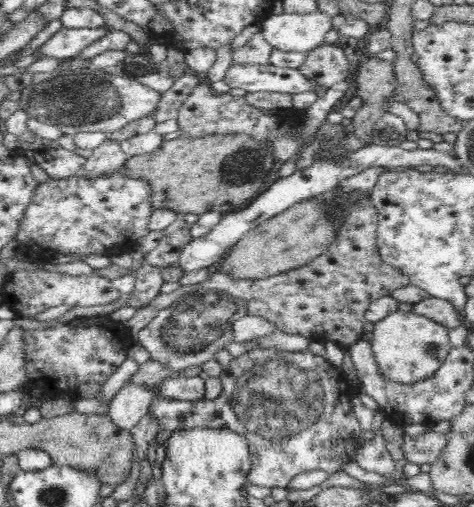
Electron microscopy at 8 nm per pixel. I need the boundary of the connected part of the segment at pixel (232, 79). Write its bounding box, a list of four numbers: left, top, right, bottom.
[223,61,328,97]

